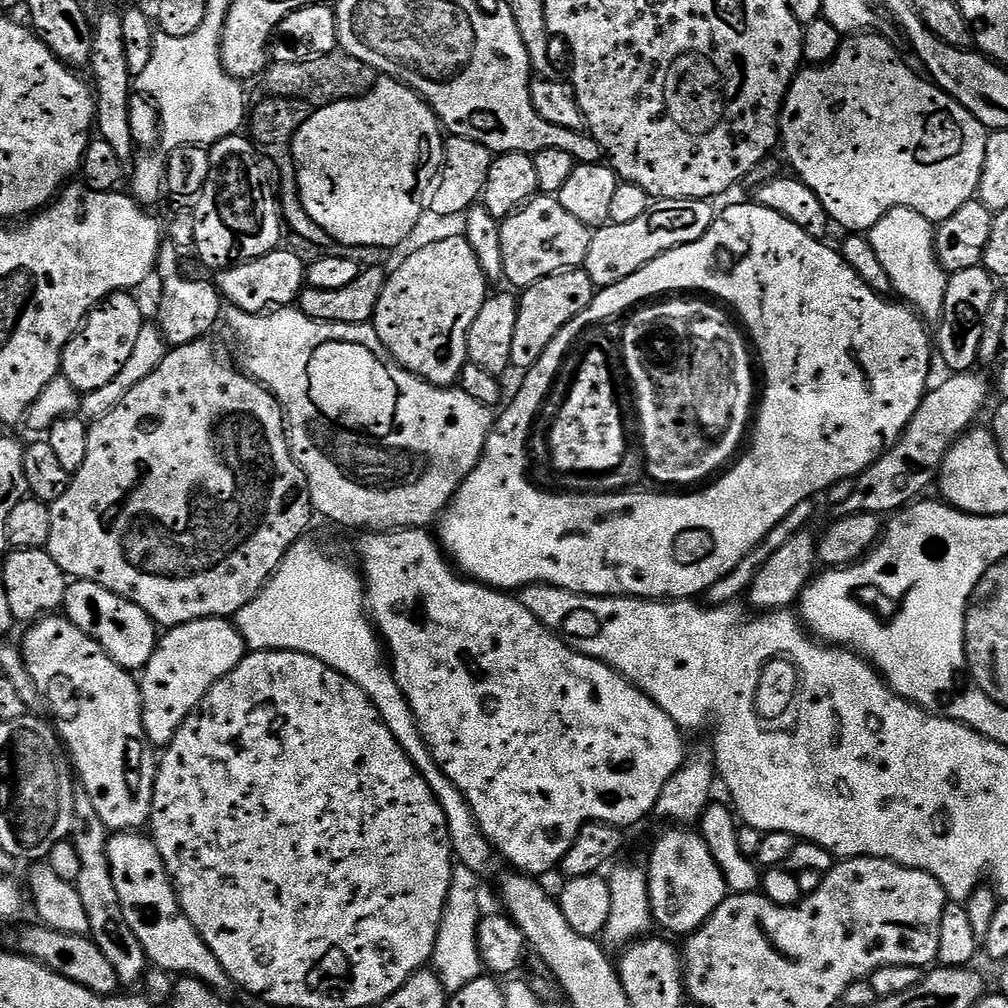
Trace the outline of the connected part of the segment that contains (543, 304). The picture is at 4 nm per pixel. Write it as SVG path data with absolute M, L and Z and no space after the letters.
M583 270L559 272L550 278L542 278L534 282L529 288L519 293L516 313L518 323L514 325L514 346L510 350L512 368L527 370L542 358L542 350L550 346L554 334L566 326L566 322L575 320L582 310L590 306L594 295L594 285L588 273Z

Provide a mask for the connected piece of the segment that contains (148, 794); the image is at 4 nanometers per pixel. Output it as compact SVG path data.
M49 614L35 621L29 628L32 629L25 634L24 644L22 643L25 664L29 668L30 677L33 678L34 683L38 686L40 695L46 701L47 707L52 707L52 712L56 715L57 721L55 720L54 727L60 733L65 749L70 753L74 772L78 777L79 783L82 785L82 790L90 798L90 802L94 802L94 810L98 810L98 814L102 817L102 822L106 822L106 826L113 833L143 829L143 824L145 827L152 819L152 791L156 785L158 760L155 755L153 757L144 757L150 751L150 748L144 738L142 702L140 701L140 686L137 677L121 664L116 664L114 658L110 658L110 654L106 654L106 650L102 650L102 646L97 640L90 638L82 630L78 630L78 626L74 626L74 622L70 622L68 617L63 614Z

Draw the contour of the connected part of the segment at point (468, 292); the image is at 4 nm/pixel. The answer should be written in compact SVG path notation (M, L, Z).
M464 236L424 244L417 252L410 253L393 272L387 273L374 317L378 338L382 338L388 353L406 370L421 376L435 388L451 388L459 381L464 365L469 363L468 331L470 326L474 326L478 310L482 310L484 301L490 295L488 287L490 281L478 262L478 254L474 254L470 242Z

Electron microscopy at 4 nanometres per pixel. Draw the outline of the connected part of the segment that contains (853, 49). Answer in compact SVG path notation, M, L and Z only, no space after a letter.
M865 30L859 34L849 35L839 41L836 55L831 60L821 63L819 66L804 66L792 79L788 87L788 93L784 99L784 107L780 109L780 138L779 147L784 147L784 156L788 164L793 168L795 179L801 180L814 194L818 194L818 202L826 206L829 221L841 224L848 228L849 233L867 233L886 213L895 208L909 208L926 219L939 222L950 218L950 214L958 214L966 202L970 202L980 191L980 179L986 162L986 142L990 135L989 129L984 127L970 110L966 110L950 94L946 94L925 78L919 71L915 72L906 61L900 57L900 52L884 36L871 36L871 31Z

